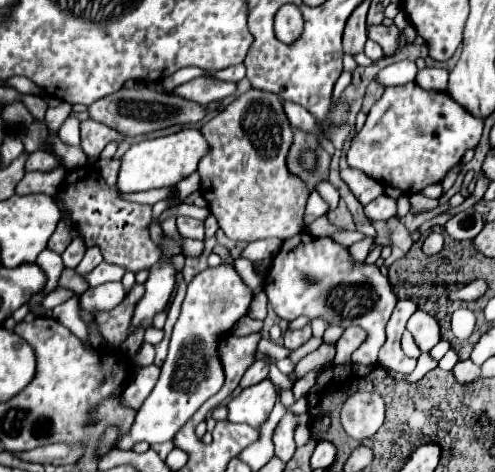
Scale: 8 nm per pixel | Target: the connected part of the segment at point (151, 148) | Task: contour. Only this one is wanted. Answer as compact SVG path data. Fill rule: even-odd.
M183 129L173 135L143 139L131 145L131 149L121 157L117 187L121 193L137 193L137 191L149 191L157 187L177 185L181 179L197 171L197 163L207 151L209 151L207 141L203 139L199 129Z

